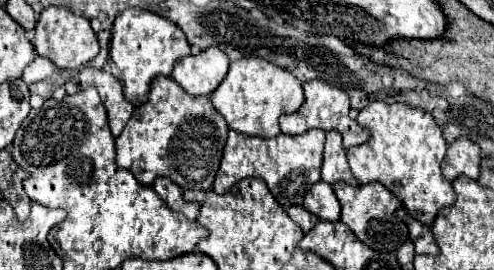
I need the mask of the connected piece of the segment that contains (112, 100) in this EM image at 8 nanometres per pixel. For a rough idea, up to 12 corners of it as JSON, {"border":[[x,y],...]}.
{"border":[[84,67],[66,83],[74,95],[96,87],[118,137],[134,111],[120,81],[104,69]]}

